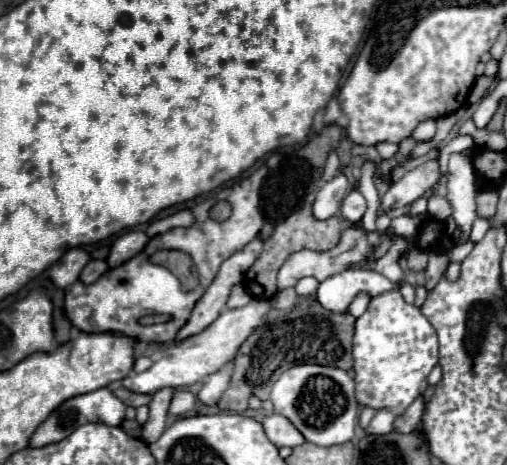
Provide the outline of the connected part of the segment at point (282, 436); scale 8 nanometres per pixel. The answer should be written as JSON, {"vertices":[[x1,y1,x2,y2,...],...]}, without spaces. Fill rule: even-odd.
{"vertices":[[273,413,273,415,265,417,263,419,263,429,265,429,265,435,269,437,269,441,277,447,297,447,297,445,305,443,303,435,283,415]]}

